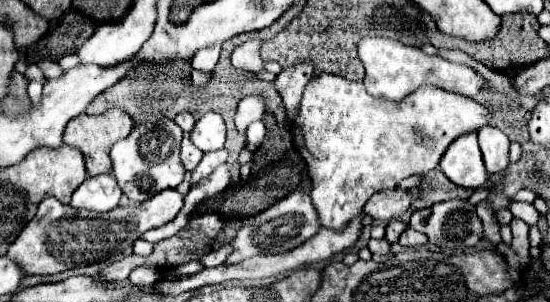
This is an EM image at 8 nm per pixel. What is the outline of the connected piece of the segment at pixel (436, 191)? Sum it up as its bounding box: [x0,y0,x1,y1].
[409,169,475,209]

